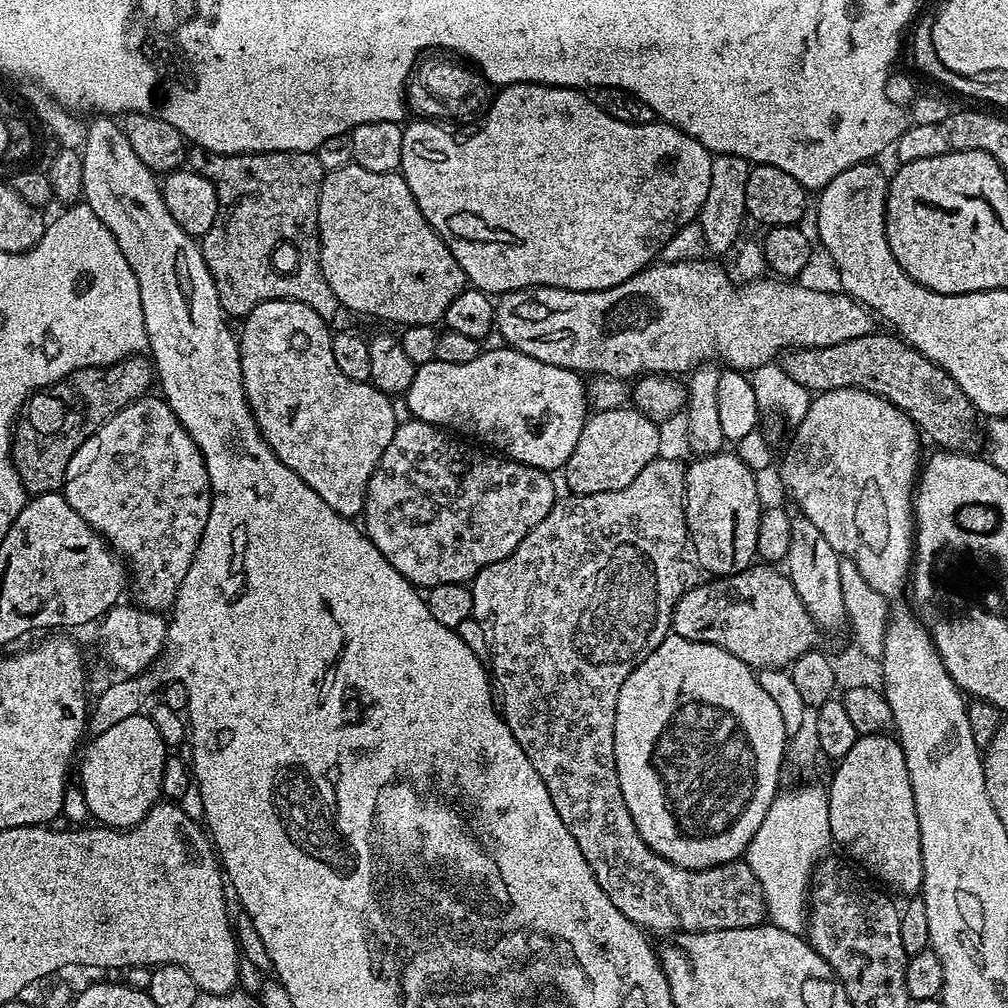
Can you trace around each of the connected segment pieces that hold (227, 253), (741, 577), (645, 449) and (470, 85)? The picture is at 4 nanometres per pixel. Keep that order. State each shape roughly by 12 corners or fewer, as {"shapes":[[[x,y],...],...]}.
{"shapes":[[[187,149],[229,317],[301,300],[354,320],[320,265],[316,152]],[[764,562],[686,590],[672,632],[787,669],[812,615]],[[635,406],[593,411],[562,469],[585,496],[630,486],[661,455]],[[448,54],[417,59],[406,104],[432,122],[483,121],[488,79]]]}

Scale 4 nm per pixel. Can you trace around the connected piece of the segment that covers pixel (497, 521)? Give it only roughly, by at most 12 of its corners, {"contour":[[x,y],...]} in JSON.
{"contour":[[397,423],[362,527],[417,589],[468,584],[558,499],[540,468]]}

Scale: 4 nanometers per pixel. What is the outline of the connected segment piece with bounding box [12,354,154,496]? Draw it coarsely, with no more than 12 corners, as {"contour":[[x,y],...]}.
{"contour":[[144,354],[79,368],[28,397],[12,465],[32,496],[154,384]]}

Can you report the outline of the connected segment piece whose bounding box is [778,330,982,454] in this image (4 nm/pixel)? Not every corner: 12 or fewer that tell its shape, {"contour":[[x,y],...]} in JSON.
{"contour":[[873,330],[778,363],[809,394],[864,388],[937,449],[979,453],[978,413],[942,366]]}

